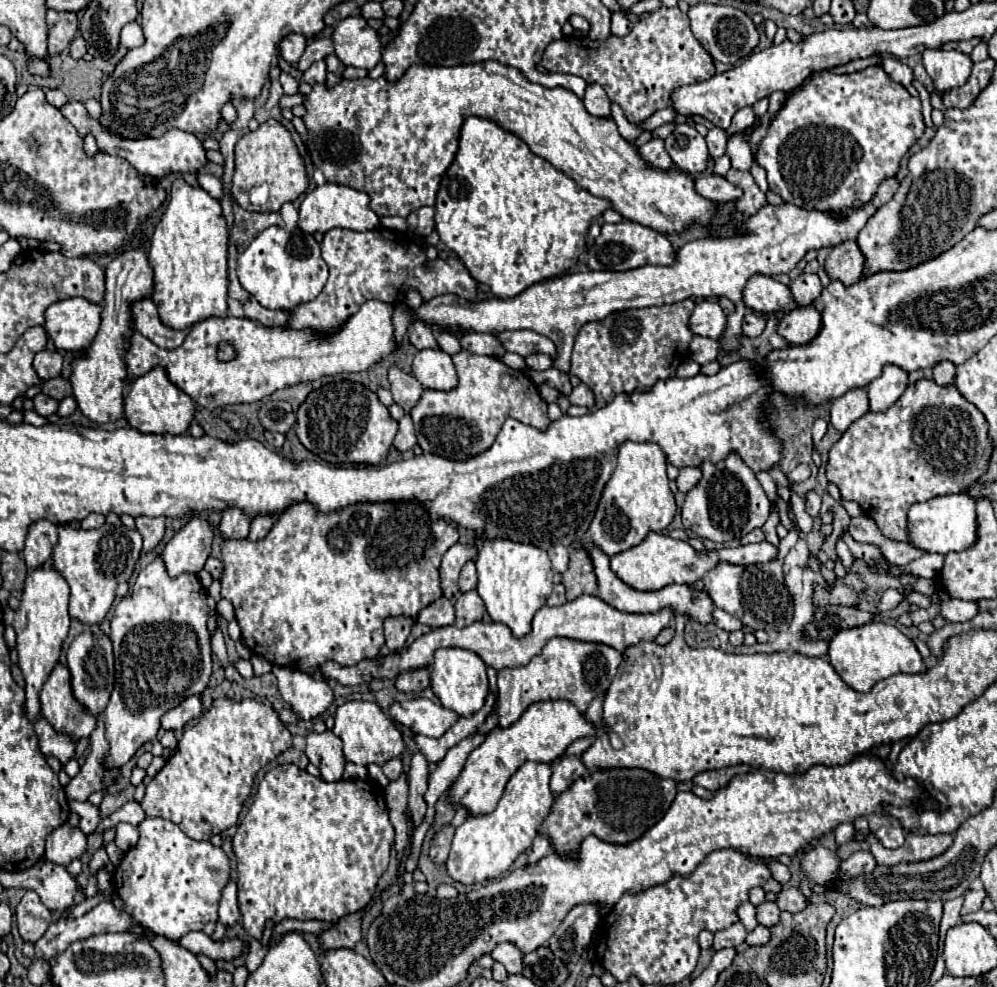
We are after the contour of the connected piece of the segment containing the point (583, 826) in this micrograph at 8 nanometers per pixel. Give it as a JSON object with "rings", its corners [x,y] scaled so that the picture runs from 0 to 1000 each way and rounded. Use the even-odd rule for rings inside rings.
{"rings":[[[627,777],[601,779],[597,783],[587,783],[567,803],[557,807],[557,816],[543,834],[541,844],[551,848],[559,866],[579,870],[583,852],[591,846],[617,856],[639,852],[647,840],[655,838],[671,822],[677,805],[679,793],[675,789],[663,789],[653,781]]]}

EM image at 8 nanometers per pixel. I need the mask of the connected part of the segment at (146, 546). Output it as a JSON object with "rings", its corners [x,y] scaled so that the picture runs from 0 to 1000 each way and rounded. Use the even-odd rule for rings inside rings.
{"rings":[[[135,524],[135,532],[143,542],[143,558],[155,556],[165,540],[165,524]]]}

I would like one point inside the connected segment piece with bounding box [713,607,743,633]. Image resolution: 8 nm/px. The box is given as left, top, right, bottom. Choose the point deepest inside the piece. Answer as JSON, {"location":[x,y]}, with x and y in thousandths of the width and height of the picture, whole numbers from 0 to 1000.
{"location":[722,626]}

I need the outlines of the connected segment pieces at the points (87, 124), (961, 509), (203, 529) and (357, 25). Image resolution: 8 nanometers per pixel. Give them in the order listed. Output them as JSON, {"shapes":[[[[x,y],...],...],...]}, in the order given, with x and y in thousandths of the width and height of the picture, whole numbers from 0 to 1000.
{"shapes":[[[[71,102],[67,106],[61,108],[61,114],[67,123],[73,125],[73,129],[77,131],[79,139],[85,139],[85,137],[93,137],[95,143],[97,143],[97,149],[101,155],[109,155],[109,157],[117,157],[117,159],[123,159],[125,163],[129,163],[135,171],[139,171],[141,175],[149,175],[153,179],[163,179],[165,175],[194,175],[198,171],[202,171],[206,165],[208,165],[208,159],[206,159],[206,151],[202,149],[200,141],[192,135],[186,135],[182,131],[168,131],[161,139],[145,139],[145,141],[127,141],[127,139],[121,139],[117,135],[109,135],[109,131],[105,131],[97,121],[89,119],[87,110],[83,104],[79,102]]],[[[970,499],[938,504],[928,510],[918,510],[910,522],[910,548],[928,556],[928,560],[952,560],[966,558],[974,554],[980,546],[980,528],[978,528],[978,508]]],[[[194,522],[165,552],[163,568],[168,581],[178,585],[182,581],[200,581],[212,560],[216,532],[208,526]]],[[[348,17],[340,21],[332,40],[336,56],[344,66],[374,70],[382,62],[380,37],[364,17]]]]}

